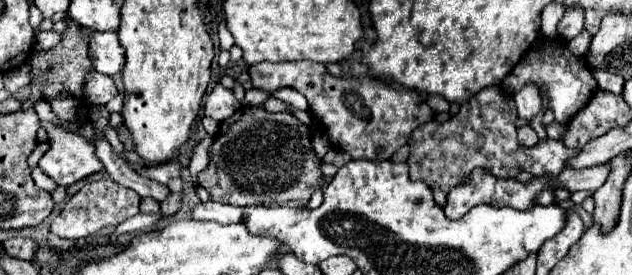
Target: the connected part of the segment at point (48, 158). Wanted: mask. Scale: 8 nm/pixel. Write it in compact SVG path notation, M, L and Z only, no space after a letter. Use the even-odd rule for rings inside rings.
M47 121L40 123L49 133L51 141L49 151L39 161L39 167L61 187L69 187L103 169L101 159L95 155L95 145L89 139Z

